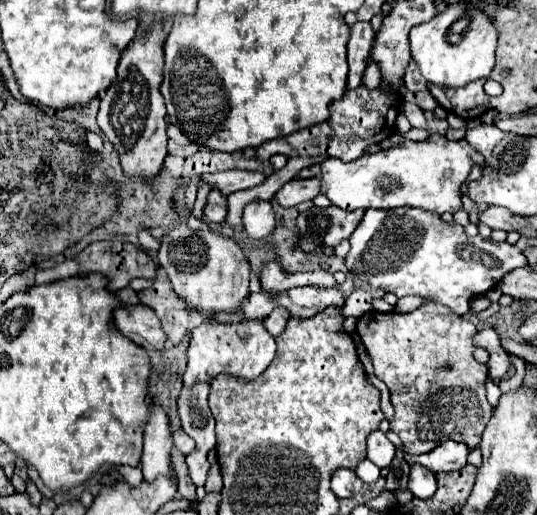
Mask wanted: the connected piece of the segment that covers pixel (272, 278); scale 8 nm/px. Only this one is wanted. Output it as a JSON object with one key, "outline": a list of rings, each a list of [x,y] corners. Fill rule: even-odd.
{"outline":[[[270,260],[264,262],[262,272],[260,272],[260,288],[266,294],[278,294],[278,292],[286,292],[290,288],[296,286],[334,286],[334,276],[326,270],[320,272],[284,272],[282,264],[278,260]]]}

